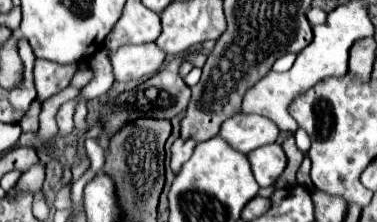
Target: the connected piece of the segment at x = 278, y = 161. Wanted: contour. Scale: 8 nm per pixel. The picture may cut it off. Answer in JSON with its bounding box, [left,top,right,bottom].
[248,143,286,187]

